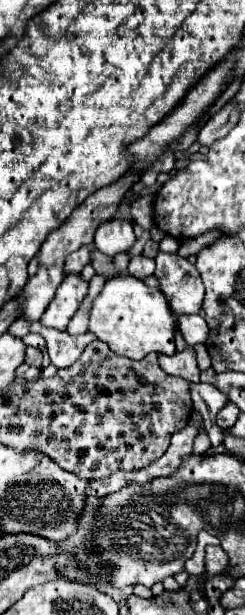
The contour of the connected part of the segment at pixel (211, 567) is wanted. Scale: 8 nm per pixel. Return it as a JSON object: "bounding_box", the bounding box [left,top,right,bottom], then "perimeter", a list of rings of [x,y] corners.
{"bounding_box":[206,547,228,577],"perimeter":[[[206,547],[206,577],[214,577],[228,567],[228,557],[222,547]]]}

